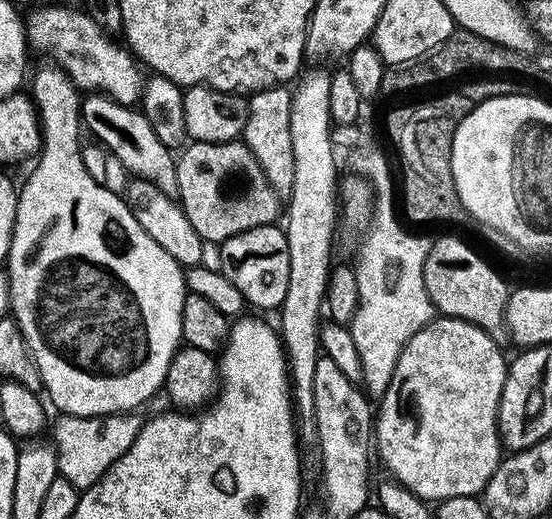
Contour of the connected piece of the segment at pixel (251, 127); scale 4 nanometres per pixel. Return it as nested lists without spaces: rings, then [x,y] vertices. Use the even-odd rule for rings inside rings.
[[[285,85],[269,86],[267,90],[255,90],[249,95],[246,107],[246,147],[256,156],[260,168],[264,168],[264,176],[268,176],[268,184],[279,196],[289,195],[293,188],[295,165],[291,141],[291,91]]]

